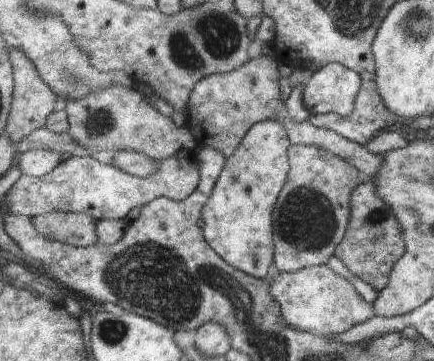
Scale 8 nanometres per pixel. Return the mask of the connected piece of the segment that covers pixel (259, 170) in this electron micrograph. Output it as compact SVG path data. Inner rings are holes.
M275 119L257 122L248 131L239 149L225 163L224 171L212 189L212 197L204 207L204 235L209 247L212 247L221 259L255 279L266 280L269 267L274 263L272 215L275 200L281 193L290 170L287 157L290 144L291 140L288 138L284 124Z

